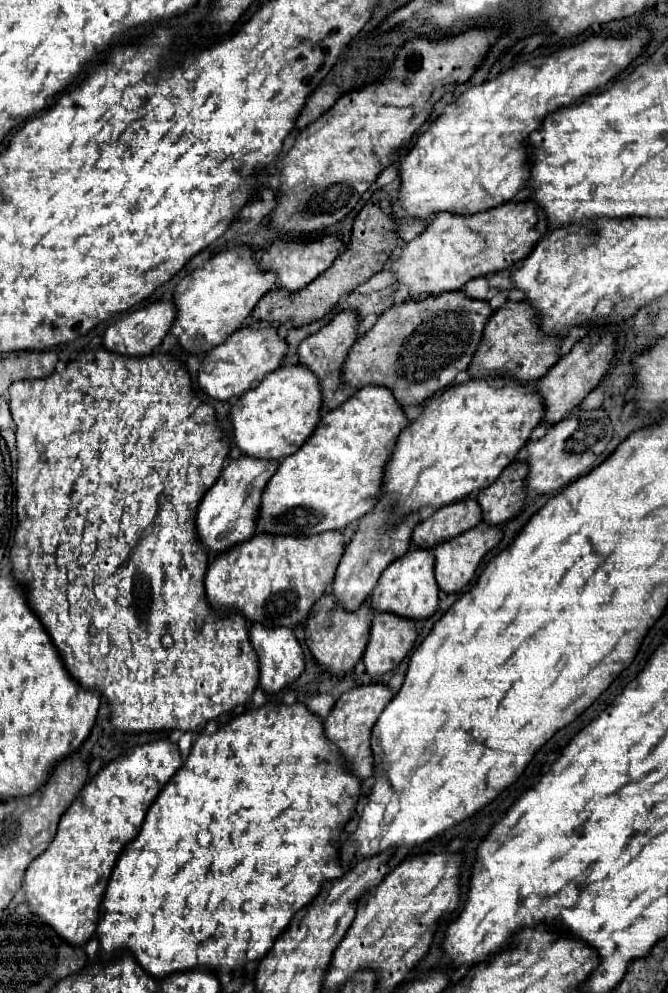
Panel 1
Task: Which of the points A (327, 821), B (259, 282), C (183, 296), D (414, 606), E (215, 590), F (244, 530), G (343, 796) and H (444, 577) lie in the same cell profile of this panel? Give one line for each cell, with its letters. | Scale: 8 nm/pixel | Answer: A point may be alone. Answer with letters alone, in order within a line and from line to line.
A G
B C
D
E
F
H

